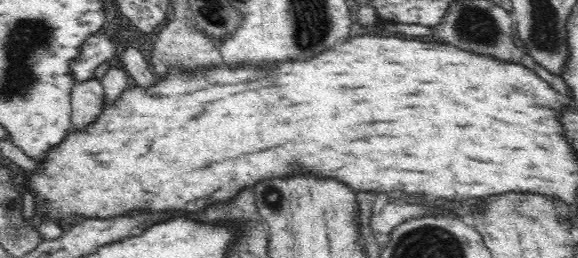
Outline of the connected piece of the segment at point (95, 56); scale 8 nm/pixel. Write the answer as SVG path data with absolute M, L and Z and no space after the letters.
M99 30L92 34L82 46L78 59L72 62L72 73L75 82L86 82L93 79L96 68L104 62L116 58L116 47L112 39Z

